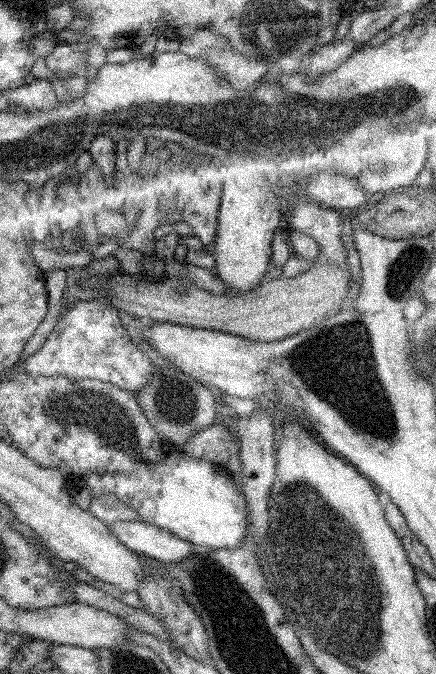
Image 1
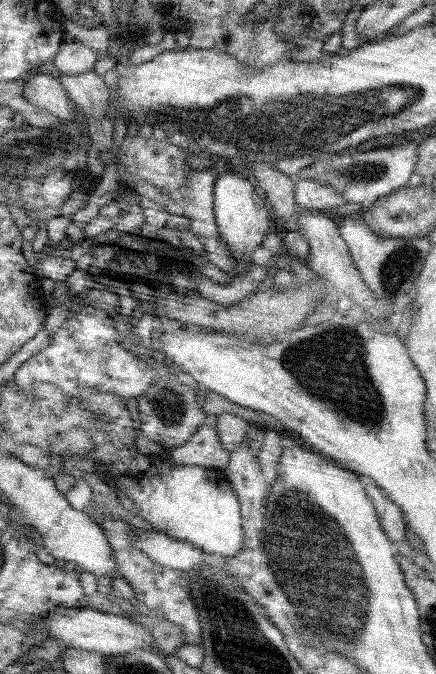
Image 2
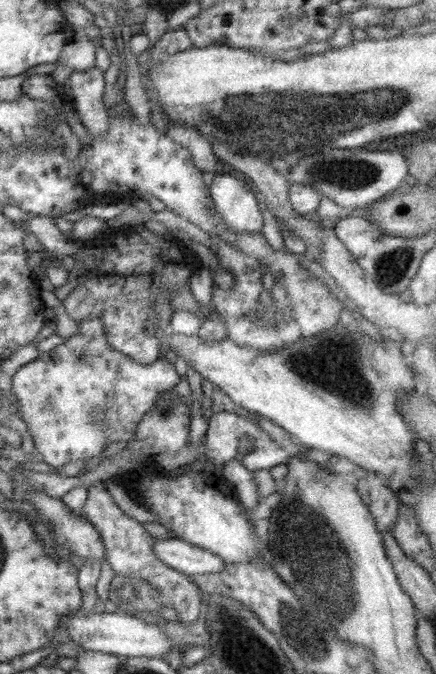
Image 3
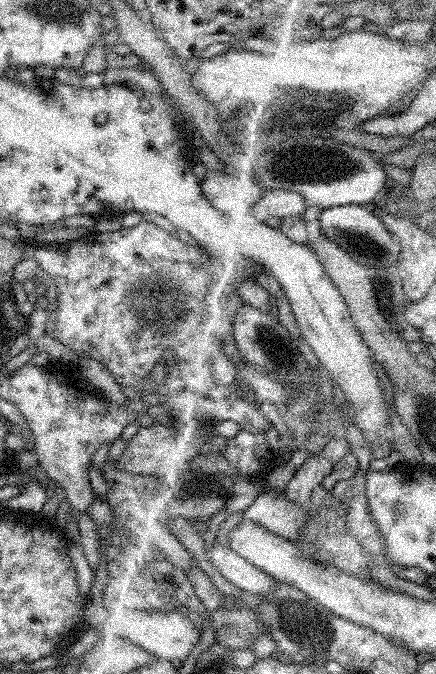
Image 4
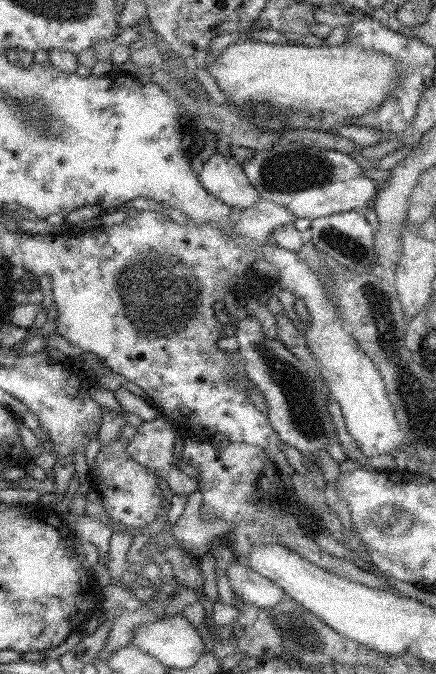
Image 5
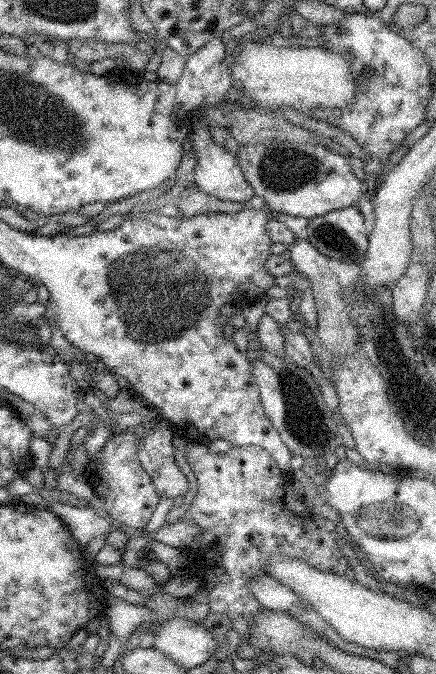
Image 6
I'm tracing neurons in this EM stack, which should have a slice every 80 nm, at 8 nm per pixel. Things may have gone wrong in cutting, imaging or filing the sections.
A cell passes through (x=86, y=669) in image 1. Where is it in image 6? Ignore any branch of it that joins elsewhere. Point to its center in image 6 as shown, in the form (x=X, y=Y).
(x=146, y=663)

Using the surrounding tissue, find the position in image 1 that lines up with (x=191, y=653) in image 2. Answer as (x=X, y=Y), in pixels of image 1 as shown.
(x=196, y=651)

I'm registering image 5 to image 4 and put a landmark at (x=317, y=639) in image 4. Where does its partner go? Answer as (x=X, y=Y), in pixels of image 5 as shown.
(x=315, y=647)

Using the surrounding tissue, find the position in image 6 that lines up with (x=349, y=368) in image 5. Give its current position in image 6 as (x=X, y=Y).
(x=349, y=368)

